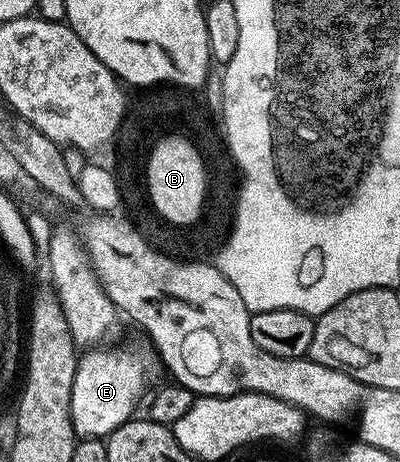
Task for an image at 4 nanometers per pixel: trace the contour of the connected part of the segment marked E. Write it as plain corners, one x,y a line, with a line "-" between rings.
93,347
76,361
76,377
72,387
72,425
80,438
107,438
118,426
133,419
136,403
144,392
144,356
128,348

